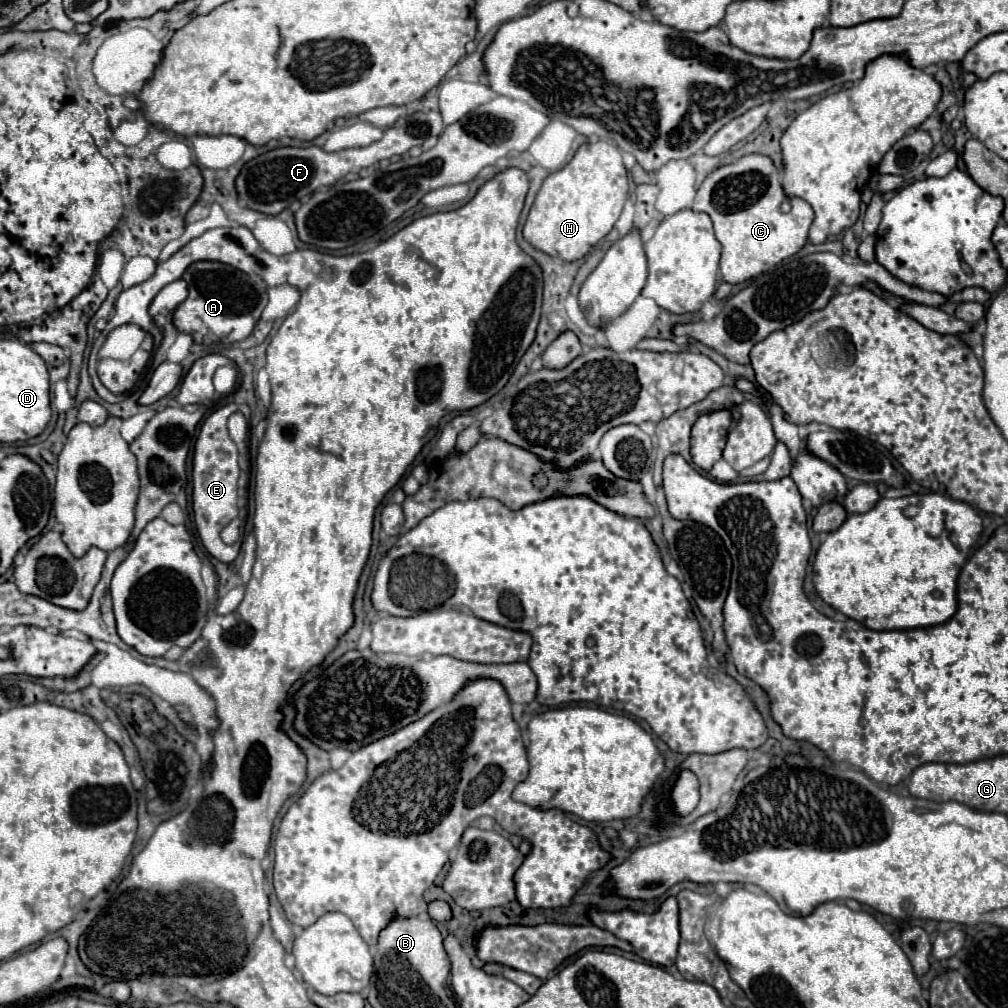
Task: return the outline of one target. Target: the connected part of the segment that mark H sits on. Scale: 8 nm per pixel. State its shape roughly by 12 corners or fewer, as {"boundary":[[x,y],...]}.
{"boundary":[[585,143],[545,177],[523,237],[577,261],[627,199],[619,147]]}

